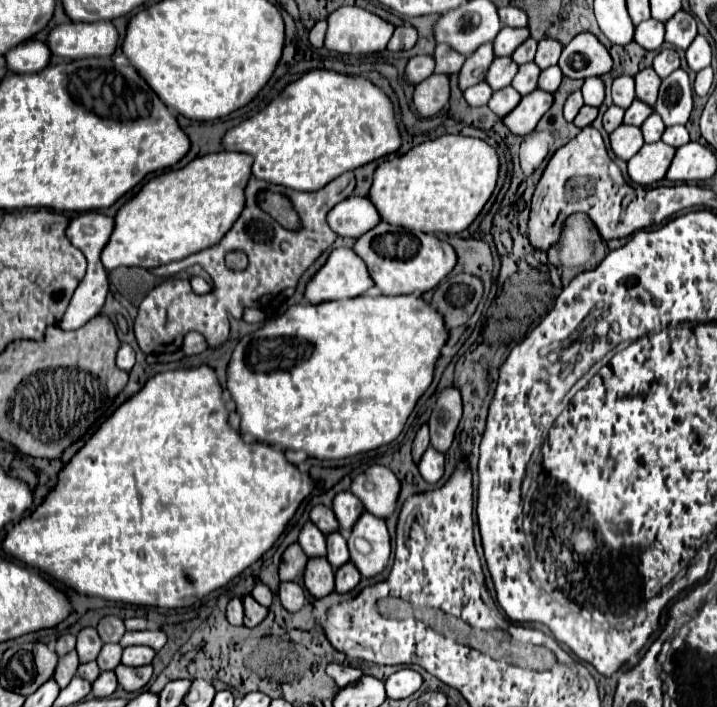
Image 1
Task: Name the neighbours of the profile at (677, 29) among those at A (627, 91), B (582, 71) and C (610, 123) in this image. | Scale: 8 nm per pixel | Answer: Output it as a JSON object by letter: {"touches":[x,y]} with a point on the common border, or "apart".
{"A":"apart","B":"apart","C":"apart"}

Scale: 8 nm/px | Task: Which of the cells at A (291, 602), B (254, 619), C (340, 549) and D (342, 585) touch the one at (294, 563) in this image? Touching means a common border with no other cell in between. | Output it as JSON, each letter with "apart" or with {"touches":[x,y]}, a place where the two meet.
{"A":{"touches":[289,580]},"B":"apart","C":"apart","D":"apart"}

